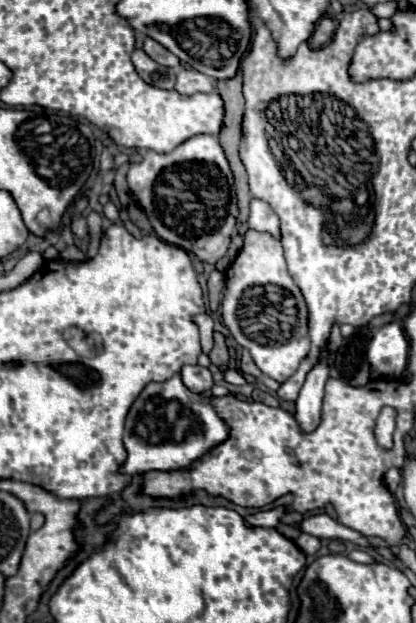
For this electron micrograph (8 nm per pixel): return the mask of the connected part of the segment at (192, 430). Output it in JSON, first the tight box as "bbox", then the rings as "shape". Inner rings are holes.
{"bbox":[118,374,228,476],"shape":[[[180,374],[166,382],[150,382],[128,412],[124,432],[124,448],[128,456],[120,464],[118,472],[134,476],[146,470],[186,468],[190,462],[210,452],[218,442],[224,442],[226,434],[228,426],[218,418],[218,414],[214,414],[210,398],[186,390]]]}

